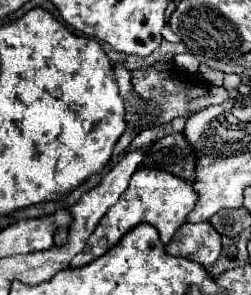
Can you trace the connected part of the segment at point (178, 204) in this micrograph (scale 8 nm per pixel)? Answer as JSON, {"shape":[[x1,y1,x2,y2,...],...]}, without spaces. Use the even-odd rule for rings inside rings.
{"shape":[[137,169,129,181,129,187,125,189,123,197,103,215,103,221,99,221,99,225,87,239,85,249,81,253,77,253,75,259,71,261,71,267,87,265,93,259,97,259,99,255,107,253,129,229,133,229,139,223,153,225,159,231,163,245,167,245,171,241,171,237,175,235,175,231,185,223,185,217,193,211,195,203,197,203,197,193,193,191,191,183,187,183,171,173,163,173,163,171,155,171,155,169]]}

